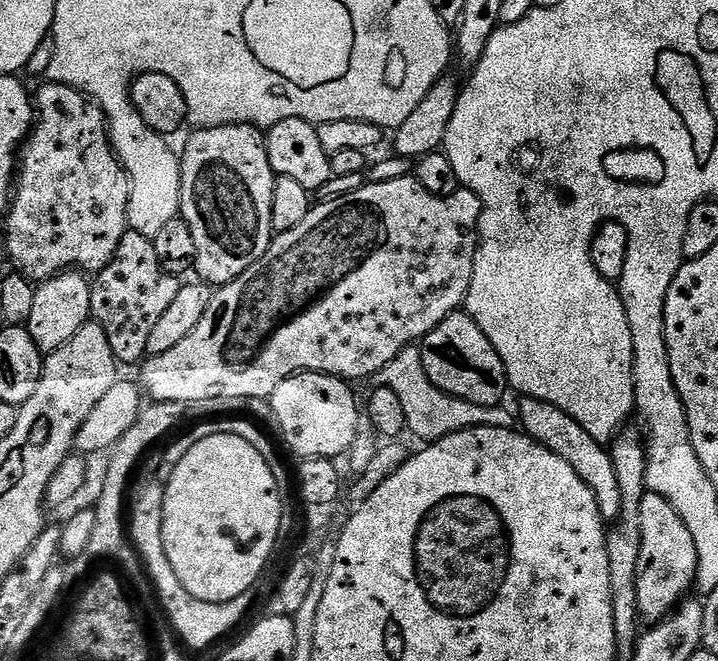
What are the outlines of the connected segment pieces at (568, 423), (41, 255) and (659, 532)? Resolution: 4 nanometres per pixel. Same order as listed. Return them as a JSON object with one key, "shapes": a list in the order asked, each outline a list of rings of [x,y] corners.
{"shapes":[[[[527,398],[519,402],[519,427],[530,439],[537,440],[539,444],[546,446],[546,450],[558,454],[562,462],[570,462],[570,466],[574,466],[574,474],[578,474],[578,478],[582,478],[582,482],[590,486],[598,502],[600,517],[605,522],[614,522],[622,510],[622,489],[618,487],[618,474],[614,474],[611,451],[594,438],[590,438],[590,434],[586,434],[586,430],[582,430],[582,426],[578,426],[578,422],[574,422],[574,418],[570,418],[570,414],[566,414],[564,408],[554,406],[550,402]]],[[[48,82],[45,85],[45,88],[40,93],[35,93],[34,96],[34,112],[38,119],[35,121],[34,131],[18,160],[18,183],[15,185],[14,199],[6,217],[8,225],[5,226],[4,233],[2,233],[2,239],[8,244],[7,259],[10,258],[16,263],[15,271],[19,275],[27,276],[33,282],[43,282],[52,276],[58,276],[61,272],[72,269],[79,270],[84,274],[95,274],[102,271],[114,258],[118,244],[122,242],[124,235],[130,231],[128,207],[130,206],[130,194],[133,190],[132,180],[129,178],[127,170],[121,166],[119,158],[116,157],[116,149],[112,146],[108,120],[95,100],[88,99],[83,92],[65,84]]],[[[645,491],[640,507],[640,521],[642,522],[642,546],[638,554],[638,574],[636,575],[638,610],[645,621],[659,622],[670,615],[672,610],[677,608],[693,591],[698,566],[698,550],[694,550],[694,537],[691,536],[690,530],[686,530],[686,522],[678,518],[678,510],[674,510],[674,506],[666,502],[666,498]]]]}

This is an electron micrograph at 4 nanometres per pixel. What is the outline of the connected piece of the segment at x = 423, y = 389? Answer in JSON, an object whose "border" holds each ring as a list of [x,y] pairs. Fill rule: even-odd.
{"border":[[[416,346],[404,349],[398,354],[398,358],[394,358],[394,362],[387,364],[378,373],[378,384],[379,387],[389,388],[394,390],[394,394],[398,394],[411,420],[410,432],[413,432],[418,439],[424,440],[420,442],[441,440],[452,432],[461,432],[467,428],[513,429],[516,424],[515,413],[513,411],[511,413],[506,406],[483,408],[440,392],[438,386],[430,382],[426,374],[426,366],[422,366],[422,354]]]}

